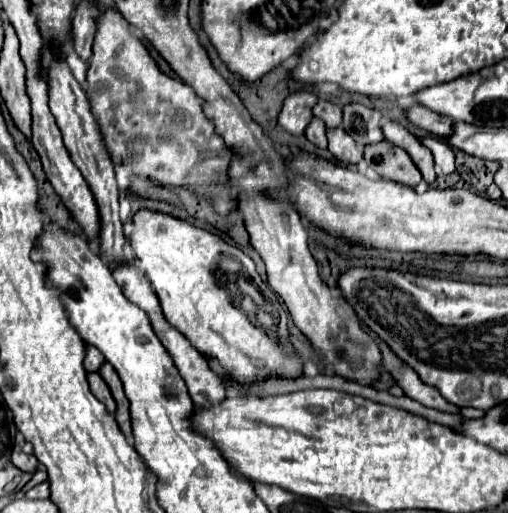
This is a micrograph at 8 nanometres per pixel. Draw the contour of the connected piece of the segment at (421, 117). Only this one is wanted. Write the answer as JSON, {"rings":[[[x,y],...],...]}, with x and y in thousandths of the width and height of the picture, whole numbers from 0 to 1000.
{"rings":[[[829,205],[797,209],[797,224],[801,224],[805,240],[813,240],[817,248],[837,251],[837,255],[844,255],[844,259],[852,259],[852,263],[864,263],[864,267],[876,267],[880,255],[888,255],[888,248],[892,248],[888,232],[868,228],[868,224],[852,220],[852,216],[841,216],[841,212],[829,209]]]}

